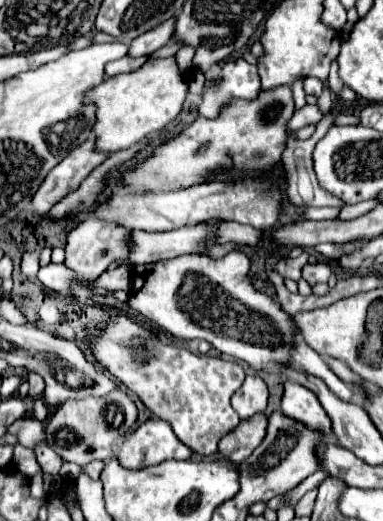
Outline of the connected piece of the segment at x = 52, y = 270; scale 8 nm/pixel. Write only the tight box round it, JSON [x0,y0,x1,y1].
[38,263,85,296]

